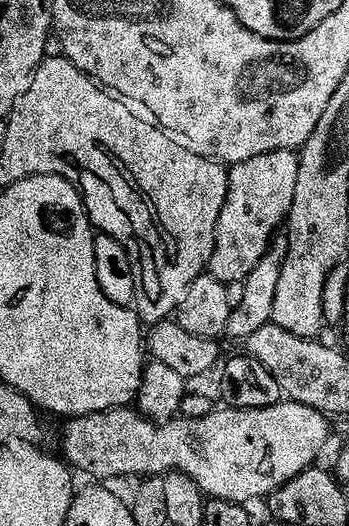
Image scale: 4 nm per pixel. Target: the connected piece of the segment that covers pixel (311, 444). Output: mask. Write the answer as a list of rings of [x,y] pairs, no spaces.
[[[282,402],[266,408],[221,406],[203,418],[174,418],[161,423],[146,419],[132,407],[116,408],[75,416],[64,424],[60,455],[70,469],[86,472],[97,479],[94,481],[109,482],[105,480],[117,480],[120,476],[164,477],[170,472],[181,472],[191,477],[206,497],[248,505],[249,500],[272,496],[291,478],[318,463],[317,455],[329,440],[330,421],[322,412],[311,410],[311,406]]]

